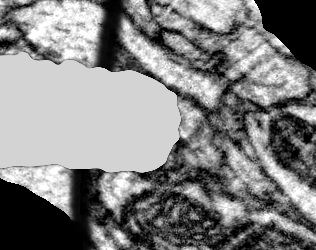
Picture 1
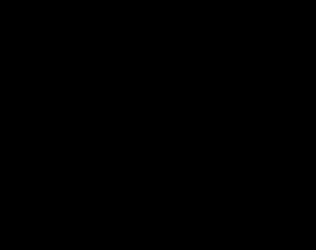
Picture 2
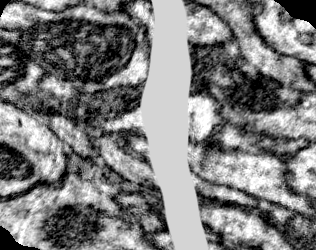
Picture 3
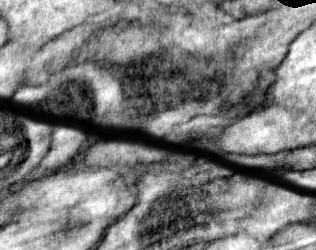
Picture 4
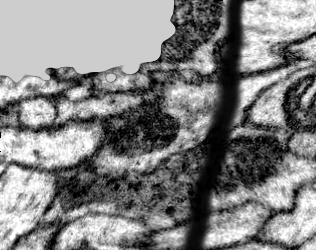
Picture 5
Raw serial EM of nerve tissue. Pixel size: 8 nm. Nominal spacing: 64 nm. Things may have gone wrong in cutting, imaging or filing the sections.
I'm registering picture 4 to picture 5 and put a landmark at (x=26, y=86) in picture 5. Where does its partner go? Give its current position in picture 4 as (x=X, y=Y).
(x=313, y=178)

